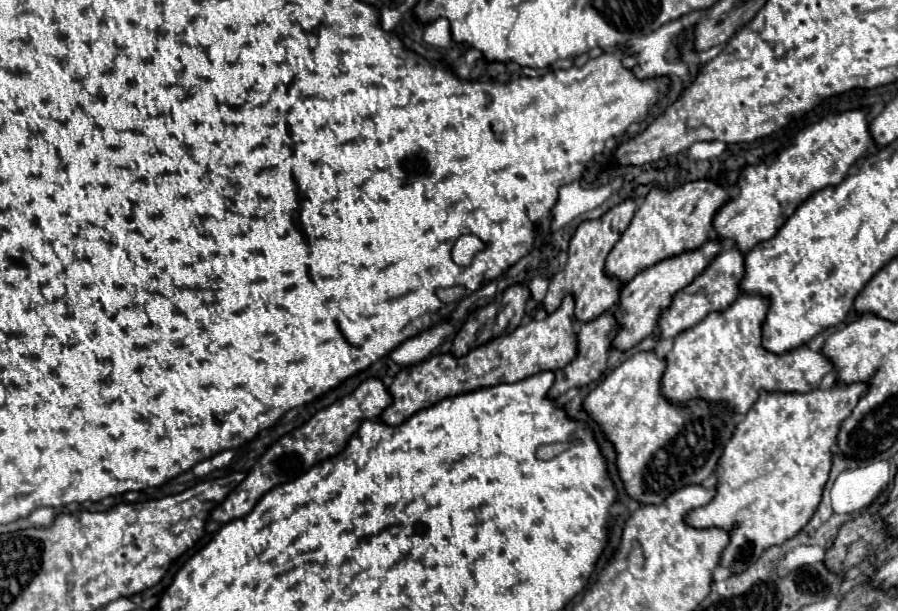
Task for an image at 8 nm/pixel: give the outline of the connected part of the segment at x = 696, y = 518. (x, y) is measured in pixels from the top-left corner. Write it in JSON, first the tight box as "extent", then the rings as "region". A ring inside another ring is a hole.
{"extent":[685,383,867,575],"region":[[[865,383],[853,385],[833,385],[827,391],[809,393],[765,393],[757,397],[749,413],[741,423],[737,423],[733,437],[725,443],[723,455],[715,469],[715,497],[685,515],[685,523],[693,529],[725,529],[729,533],[729,545],[723,549],[719,565],[727,567],[731,575],[743,573],[751,563],[755,563],[767,547],[781,545],[795,537],[813,517],[823,487],[831,469],[831,447],[837,443],[839,425],[851,415],[857,399],[867,393]]]}

